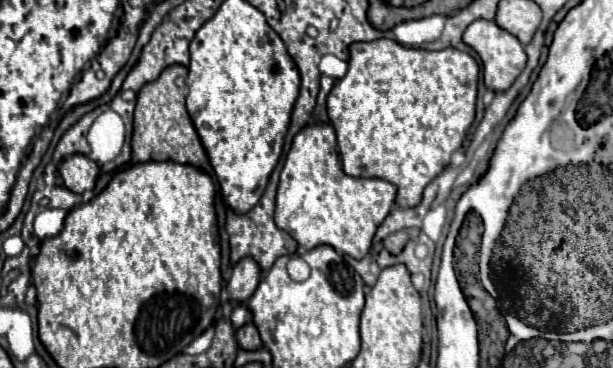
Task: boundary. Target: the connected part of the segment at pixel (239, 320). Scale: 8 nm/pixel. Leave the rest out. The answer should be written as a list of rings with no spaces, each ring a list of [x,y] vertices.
[[[242,302],[242,304],[238,304],[236,308],[234,308],[234,312],[232,312],[232,324],[234,324],[234,328],[240,328],[240,326],[244,326],[246,322],[250,322],[252,320],[252,312],[250,312],[250,308]]]

